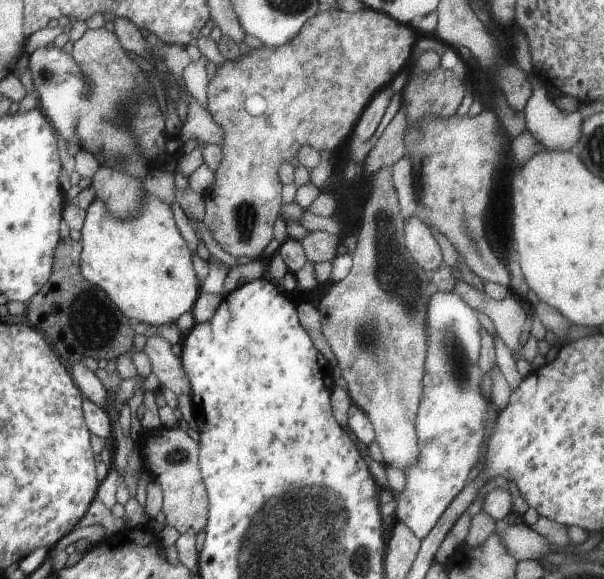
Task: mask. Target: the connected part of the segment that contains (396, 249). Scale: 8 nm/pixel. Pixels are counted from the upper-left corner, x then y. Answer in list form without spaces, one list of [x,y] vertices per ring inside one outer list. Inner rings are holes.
[[[386,164],[386,166],[382,166],[382,168],[376,171],[376,174],[370,177],[367,195],[363,201],[360,230],[358,230],[358,240],[353,256],[352,268],[346,278],[343,278],[340,282],[333,282],[332,286],[328,288],[328,292],[322,296],[317,309],[321,314],[322,332],[328,339],[332,352],[336,355],[336,362],[340,370],[342,370],[344,380],[348,383],[347,392],[350,395],[351,402],[356,404],[368,416],[368,420],[374,426],[377,435],[375,440],[380,444],[382,454],[384,454],[384,466],[404,471],[406,468],[412,468],[412,466],[416,466],[420,462],[421,446],[418,444],[417,414],[418,406],[420,406],[422,400],[422,378],[425,378],[426,350],[429,350],[429,331],[426,330],[426,314],[429,310],[430,296],[432,296],[435,288],[432,286],[431,273],[422,270],[416,263],[416,260],[414,260],[413,255],[408,251],[408,248],[406,248],[406,240],[404,240],[405,221],[402,215],[400,215],[398,196],[396,188],[394,188],[394,182],[392,181],[393,175],[392,165]]]

